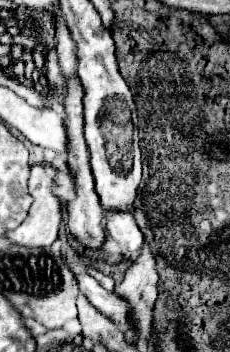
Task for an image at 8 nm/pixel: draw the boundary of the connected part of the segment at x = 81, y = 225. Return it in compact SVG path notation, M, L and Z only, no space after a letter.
M60 24L60 36L56 36L58 42L58 56L60 56L60 68L64 68L64 76L68 80L68 96L64 100L64 110L66 110L66 124L68 124L68 166L72 170L72 182L76 186L76 200L66 204L68 216L70 216L70 232L80 240L80 244L84 244L86 248L100 248L104 242L104 230L100 226L102 220L102 208L100 208L100 200L96 196L94 184L92 184L92 172L90 172L90 162L88 162L88 152L86 152L86 142L84 142L84 116L82 116L82 86L80 80L76 76L76 52L74 52L74 40L70 38L70 32L66 30L66 24Z

